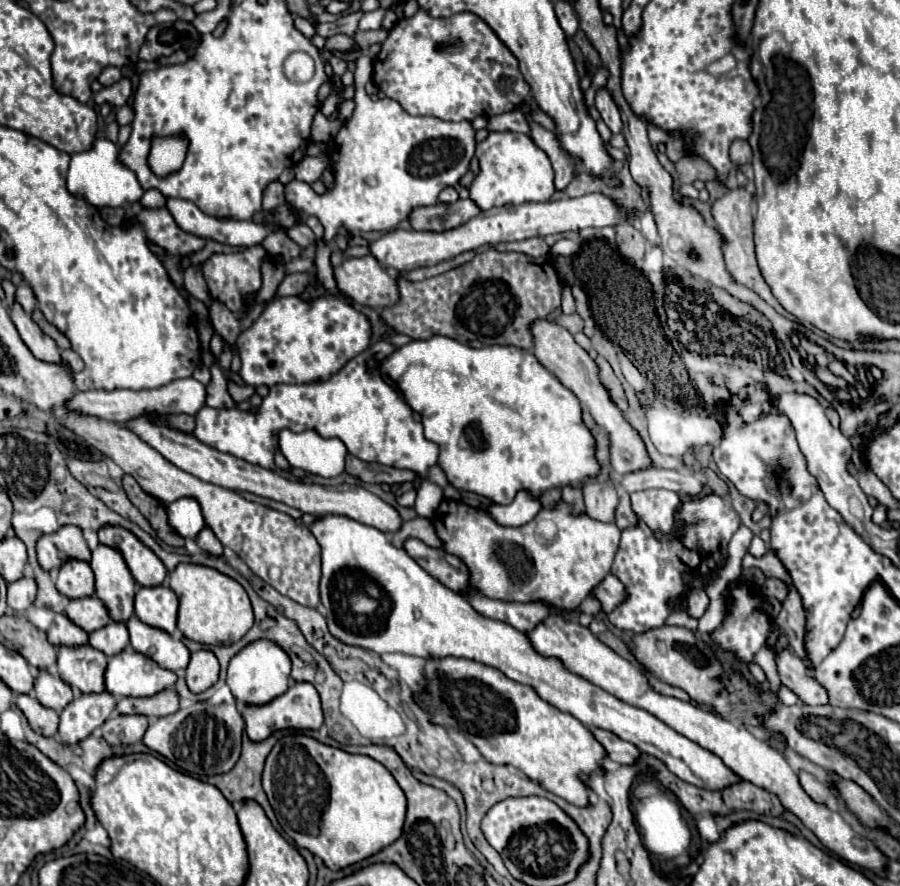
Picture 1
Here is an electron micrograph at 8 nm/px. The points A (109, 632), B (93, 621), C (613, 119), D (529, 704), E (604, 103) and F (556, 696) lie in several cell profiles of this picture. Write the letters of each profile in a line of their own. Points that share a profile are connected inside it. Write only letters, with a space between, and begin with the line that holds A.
A
B
C E
D
F

